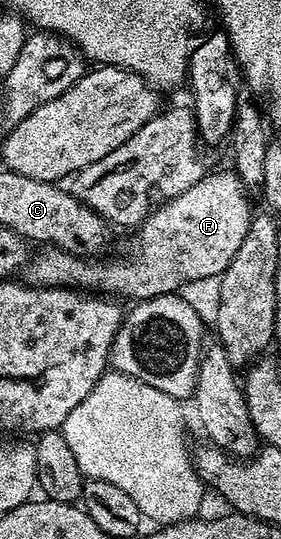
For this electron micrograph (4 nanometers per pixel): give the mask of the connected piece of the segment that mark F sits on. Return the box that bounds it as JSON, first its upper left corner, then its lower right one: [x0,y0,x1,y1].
[22,170,254,300]

